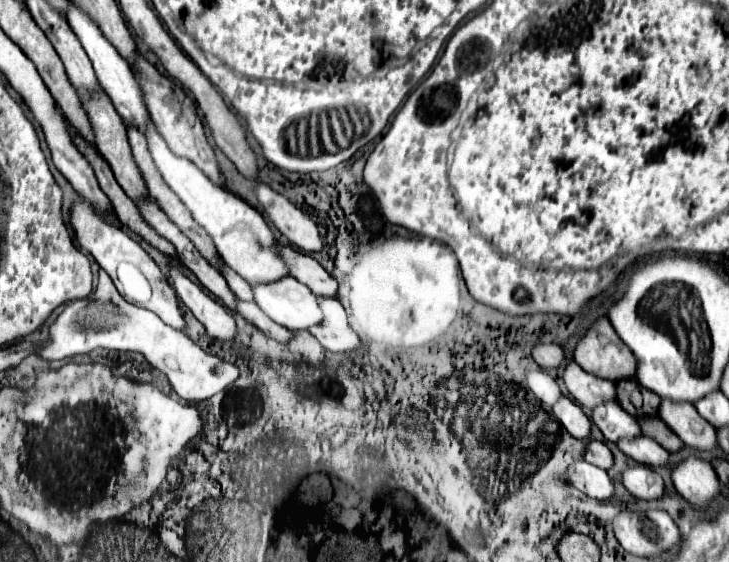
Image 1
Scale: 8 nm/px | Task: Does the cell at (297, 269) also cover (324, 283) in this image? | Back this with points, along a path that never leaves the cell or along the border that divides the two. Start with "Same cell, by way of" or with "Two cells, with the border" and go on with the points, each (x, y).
Same cell, by way of (315, 282)

